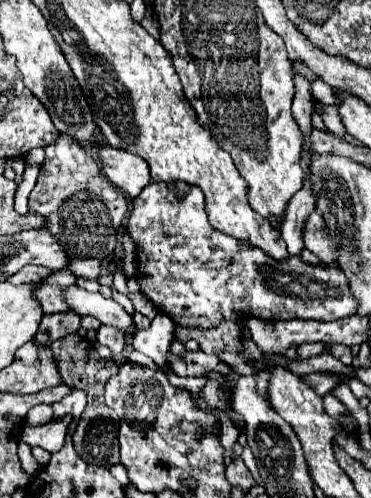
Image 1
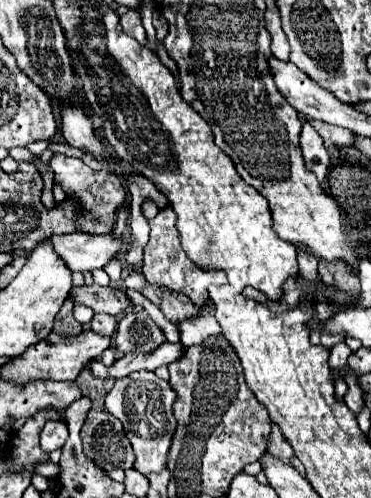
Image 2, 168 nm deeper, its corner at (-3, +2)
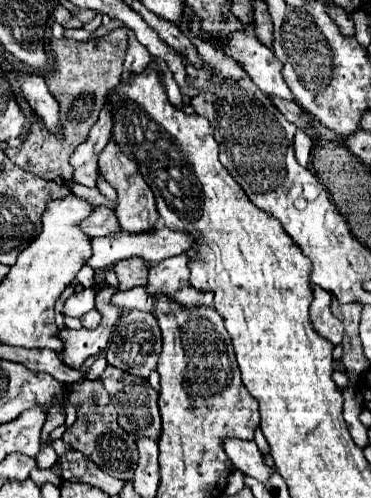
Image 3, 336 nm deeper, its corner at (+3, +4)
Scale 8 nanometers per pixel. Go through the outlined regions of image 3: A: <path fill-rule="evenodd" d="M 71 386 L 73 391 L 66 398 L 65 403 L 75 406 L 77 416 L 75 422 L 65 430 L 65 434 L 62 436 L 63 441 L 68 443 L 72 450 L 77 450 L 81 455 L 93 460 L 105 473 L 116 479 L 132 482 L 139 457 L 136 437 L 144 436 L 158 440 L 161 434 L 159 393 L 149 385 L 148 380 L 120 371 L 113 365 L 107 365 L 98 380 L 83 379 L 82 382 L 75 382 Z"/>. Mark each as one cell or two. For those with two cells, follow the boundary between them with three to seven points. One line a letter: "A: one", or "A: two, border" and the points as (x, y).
A: two, border (99, 380), (114, 406), (118, 423), (135, 437)

